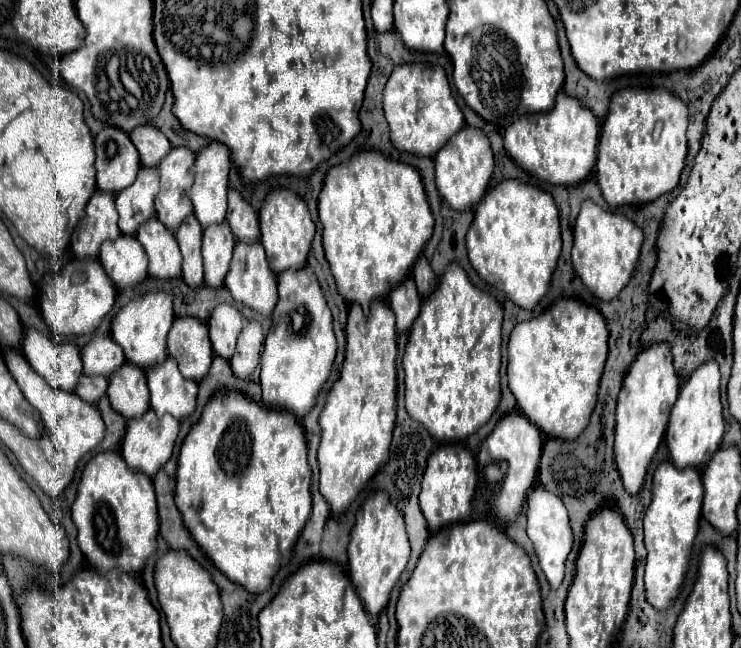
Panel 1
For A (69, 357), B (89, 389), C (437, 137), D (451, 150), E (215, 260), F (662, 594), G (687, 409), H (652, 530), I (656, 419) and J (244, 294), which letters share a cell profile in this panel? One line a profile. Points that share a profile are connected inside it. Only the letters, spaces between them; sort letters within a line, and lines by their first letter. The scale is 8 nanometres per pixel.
A
B
C
D
E
F H
G
I
J

